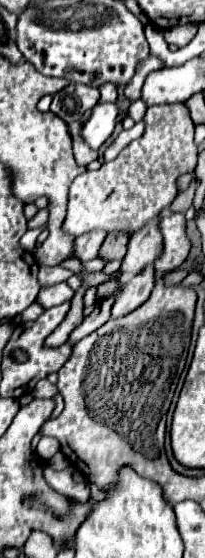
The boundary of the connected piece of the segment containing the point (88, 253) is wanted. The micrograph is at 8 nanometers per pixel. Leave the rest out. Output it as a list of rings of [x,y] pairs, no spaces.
[[[93,230],[89,234],[81,234],[75,242],[75,254],[81,262],[89,262],[97,256],[103,240],[105,240],[105,230]]]

